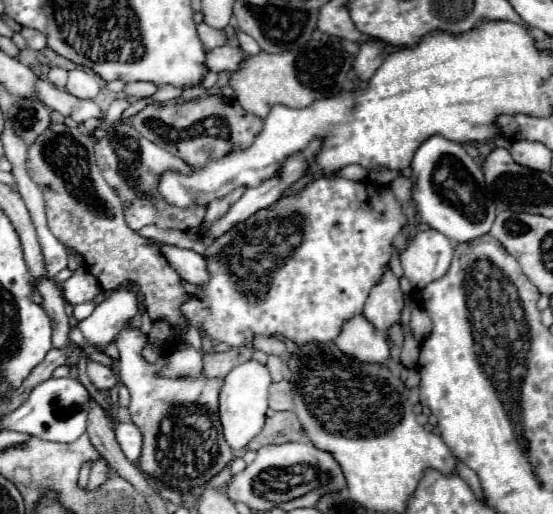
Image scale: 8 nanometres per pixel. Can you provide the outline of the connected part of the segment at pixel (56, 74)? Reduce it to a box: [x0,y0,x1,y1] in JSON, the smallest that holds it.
[47,68,67,88]

